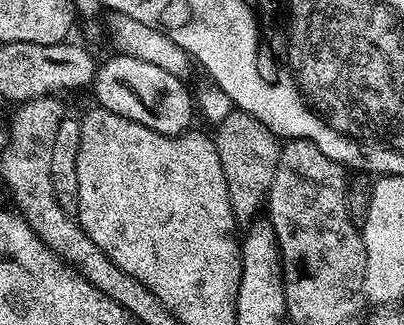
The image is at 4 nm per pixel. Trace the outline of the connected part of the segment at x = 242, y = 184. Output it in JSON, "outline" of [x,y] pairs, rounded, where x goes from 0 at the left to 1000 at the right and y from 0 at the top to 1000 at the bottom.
{"outline":[[[574,338],[552,369],[540,372],[527,428],[537,449],[537,486],[547,486],[547,523],[557,523],[557,572],[567,585],[567,634],[577,634],[577,658],[594,692],[609,695],[634,674],[646,637],[661,609],[661,591],[671,582],[676,535],[686,523],[693,422],[671,409],[624,345],[594,345]]]}

